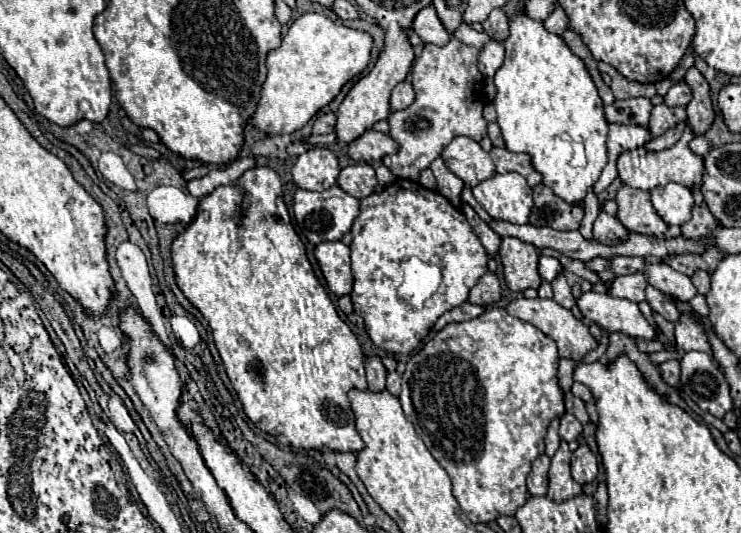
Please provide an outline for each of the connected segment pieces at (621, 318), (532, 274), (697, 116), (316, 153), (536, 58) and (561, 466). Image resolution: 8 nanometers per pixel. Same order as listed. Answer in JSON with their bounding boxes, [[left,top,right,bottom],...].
[[578,292,656,340],[500,238,542,292],[684,68,716,136],[292,148,340,192],[494,16,608,206],[548,440,582,502]]

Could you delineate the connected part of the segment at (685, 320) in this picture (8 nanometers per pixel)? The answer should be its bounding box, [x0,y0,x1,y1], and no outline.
[676,314,712,354]

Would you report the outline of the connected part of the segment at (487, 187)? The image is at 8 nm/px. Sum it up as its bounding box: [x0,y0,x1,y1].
[472,172,532,224]

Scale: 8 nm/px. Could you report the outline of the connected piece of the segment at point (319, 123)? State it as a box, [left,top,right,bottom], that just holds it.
[312,112,336,134]

